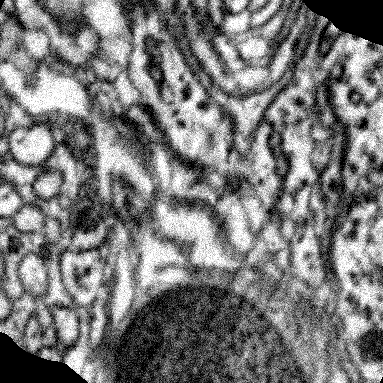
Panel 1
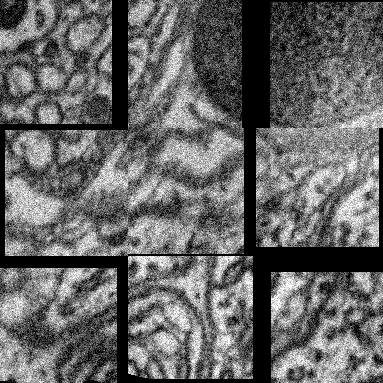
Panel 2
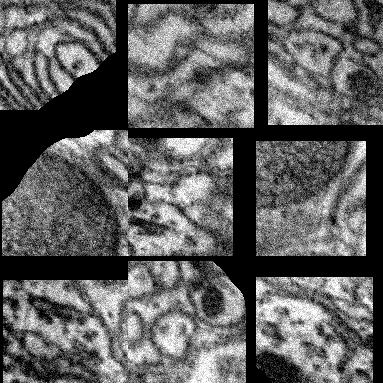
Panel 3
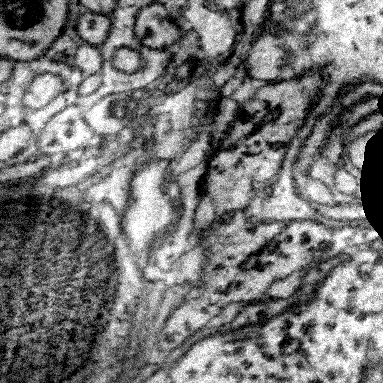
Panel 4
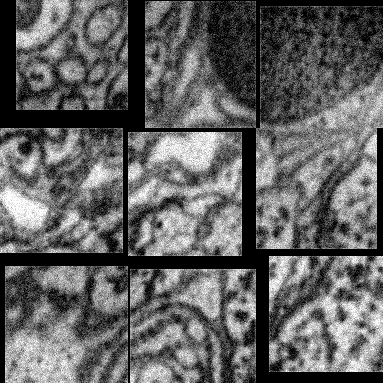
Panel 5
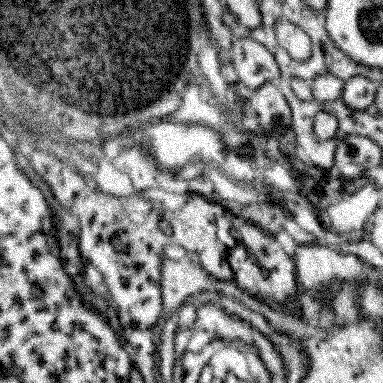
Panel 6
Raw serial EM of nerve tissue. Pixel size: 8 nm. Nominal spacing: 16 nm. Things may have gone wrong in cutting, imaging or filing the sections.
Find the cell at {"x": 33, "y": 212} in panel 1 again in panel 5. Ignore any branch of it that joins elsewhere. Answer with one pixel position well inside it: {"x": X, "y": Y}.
{"x": 71, "y": 72}

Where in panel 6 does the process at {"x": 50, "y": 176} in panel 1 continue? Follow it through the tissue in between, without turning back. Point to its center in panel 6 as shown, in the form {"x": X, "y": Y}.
{"x": 325, "y": 125}

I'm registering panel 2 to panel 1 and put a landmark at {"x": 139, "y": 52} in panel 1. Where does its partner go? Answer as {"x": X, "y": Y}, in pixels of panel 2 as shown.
{"x": 61, "y": 295}

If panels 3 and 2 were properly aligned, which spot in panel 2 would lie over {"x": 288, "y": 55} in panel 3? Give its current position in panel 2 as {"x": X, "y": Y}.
{"x": 152, "y": 53}

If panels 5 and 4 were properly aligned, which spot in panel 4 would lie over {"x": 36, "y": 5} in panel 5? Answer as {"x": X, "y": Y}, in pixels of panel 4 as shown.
{"x": 19, "y": 25}

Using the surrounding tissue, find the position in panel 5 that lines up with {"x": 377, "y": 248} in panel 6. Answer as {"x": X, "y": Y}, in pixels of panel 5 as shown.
{"x": 0, "y": 245}

